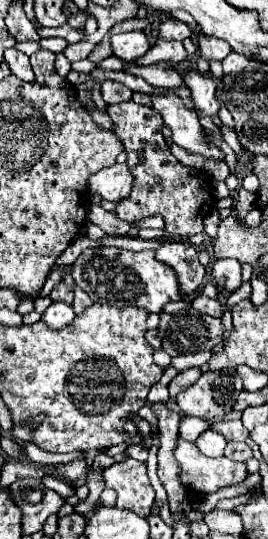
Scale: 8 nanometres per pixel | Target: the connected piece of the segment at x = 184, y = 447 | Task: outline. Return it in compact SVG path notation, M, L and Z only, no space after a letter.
M178 439L178 447L174 451L182 473L180 479L190 495L190 499L196 499L200 495L216 493L218 489L226 485L236 485L246 479L246 465L230 461L228 457L206 457L198 451L194 443Z

